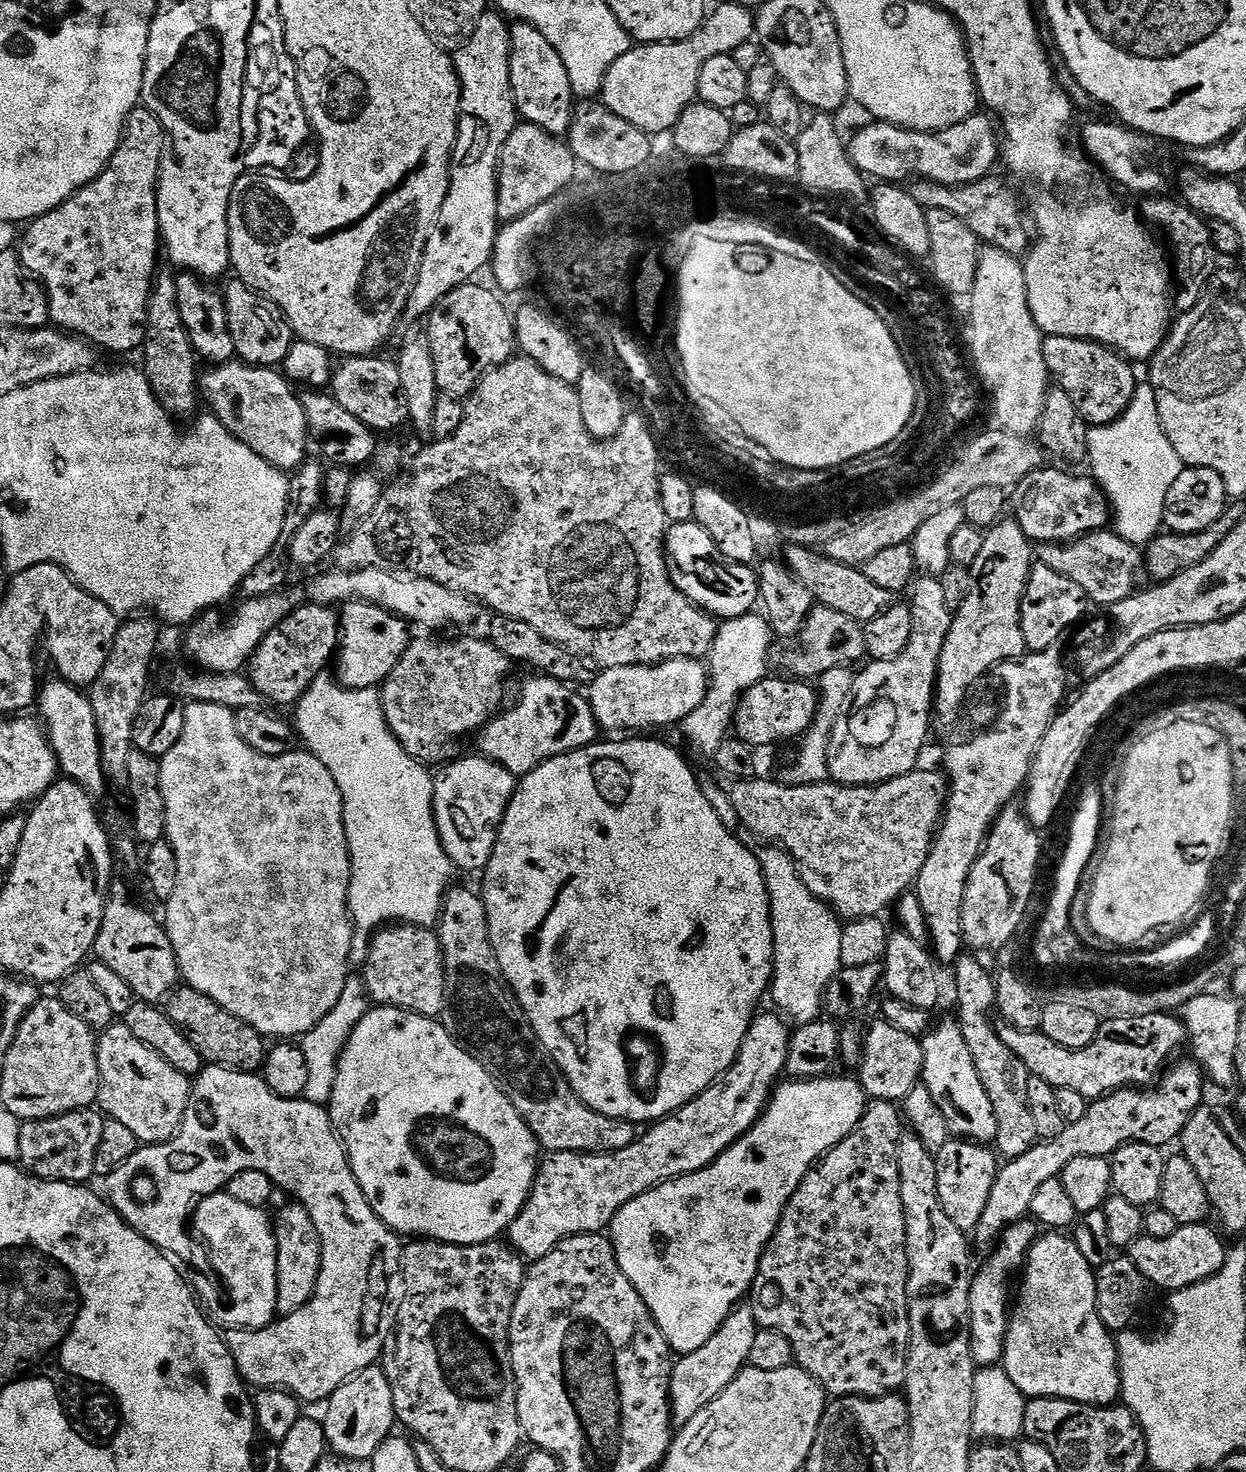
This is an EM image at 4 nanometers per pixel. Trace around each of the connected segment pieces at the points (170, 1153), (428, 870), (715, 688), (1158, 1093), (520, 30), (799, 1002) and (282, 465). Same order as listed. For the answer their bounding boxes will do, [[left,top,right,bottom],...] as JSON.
[[106,1064,402,1404],[294,674,454,938],[682,615,772,754],[974,1058,1206,1245],[509,22,574,137],[756,846,844,1025],[198,362,309,474]]

